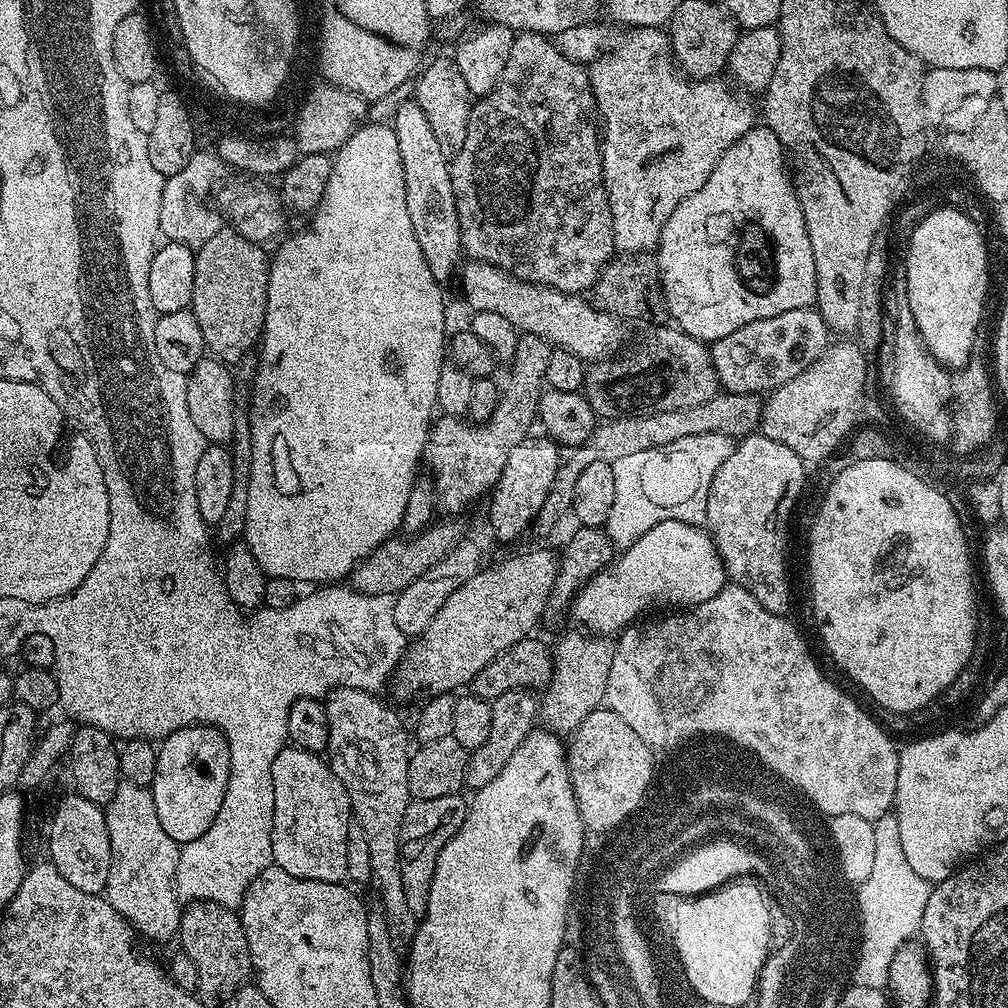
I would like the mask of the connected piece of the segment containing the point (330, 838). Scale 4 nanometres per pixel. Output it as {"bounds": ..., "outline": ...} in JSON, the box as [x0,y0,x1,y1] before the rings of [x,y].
{"bounds":[272,746,353,884],"outline":[[[285,746],[274,758],[274,826],[272,827],[272,862],[294,878],[317,880],[338,884],[348,880],[347,830],[353,822],[352,803],[348,800],[346,786],[334,774],[323,755],[307,752],[295,746]]]}

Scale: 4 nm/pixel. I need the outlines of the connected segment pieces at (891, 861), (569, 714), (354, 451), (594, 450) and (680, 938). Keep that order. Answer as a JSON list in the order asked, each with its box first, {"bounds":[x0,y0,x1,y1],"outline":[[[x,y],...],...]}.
[{"bounds":[854,815,933,990],"outline":[[[895,815],[877,833],[877,856],[879,869],[870,870],[869,876],[859,881],[854,892],[860,919],[854,980],[862,986],[884,990],[888,986],[890,962],[894,962],[894,954],[898,954],[900,947],[919,933],[922,914],[933,885],[910,870],[910,862],[906,862],[906,854],[902,854],[902,838],[898,838]]]},{"bounds":[538,631,616,734],"outline":[[[583,631],[568,632],[554,648],[552,680],[543,689],[538,704],[538,716],[543,727],[557,734],[575,732],[595,708],[605,703],[606,682],[610,678],[610,662],[614,662],[616,645],[611,639],[601,638]]]},{"bounds":[242,122,446,586],"outline":[[[368,122],[368,123],[365,123],[365,124],[364,124],[364,125],[363,125],[363,126],[362,126],[362,127],[361,127],[361,128],[360,128],[360,129],[359,129],[359,130],[357,130],[357,132],[356,132],[356,133],[355,133],[355,134],[354,134],[354,135],[352,135],[352,137],[350,137],[350,139],[349,139],[349,140],[348,140],[348,141],[346,141],[346,142],[345,142],[345,143],[344,143],[344,144],[343,144],[343,146],[341,146],[341,148],[339,148],[339,150],[338,150],[338,151],[337,151],[337,152],[336,152],[336,153],[335,153],[335,156],[334,156],[334,159],[333,159],[333,161],[332,161],[332,170],[331,170],[331,172],[330,172],[330,182],[328,182],[328,183],[327,183],[327,184],[326,184],[326,194],[322,194],[322,198],[321,198],[321,199],[320,199],[320,205],[318,205],[318,206],[317,206],[317,207],[316,207],[316,208],[315,208],[315,210],[314,210],[314,211],[313,211],[313,212],[312,212],[312,213],[311,213],[311,216],[310,216],[310,219],[312,219],[312,228],[308,228],[308,229],[306,229],[306,230],[305,230],[305,232],[296,232],[296,233],[294,233],[294,234],[293,234],[293,236],[290,236],[290,237],[288,237],[288,238],[287,238],[287,239],[286,239],[286,240],[284,240],[284,239],[281,239],[281,240],[280,240],[280,241],[279,241],[279,244],[280,244],[280,243],[281,243],[281,244],[280,244],[280,249],[278,249],[278,250],[277,250],[277,252],[276,252],[276,256],[275,256],[275,252],[274,252],[274,255],[273,255],[273,256],[272,256],[272,257],[271,257],[271,260],[270,260],[270,263],[269,263],[269,266],[268,266],[268,301],[267,301],[267,302],[266,302],[266,318],[265,318],[265,319],[264,319],[264,334],[263,334],[263,337],[262,337],[262,339],[261,339],[261,341],[260,341],[260,343],[259,343],[259,345],[258,345],[258,363],[257,363],[257,365],[256,365],[256,377],[254,377],[254,379],[252,379],[252,382],[251,382],[251,385],[250,385],[250,391],[252,391],[252,400],[251,400],[251,399],[250,399],[250,419],[251,419],[251,422],[252,422],[252,473],[251,473],[251,474],[250,474],[250,506],[246,506],[246,526],[245,526],[245,527],[244,527],[244,534],[243,534],[243,537],[242,537],[242,540],[243,540],[243,543],[244,543],[244,544],[245,544],[245,545],[246,545],[246,546],[247,546],[247,548],[249,548],[249,550],[251,550],[251,551],[252,551],[252,553],[253,553],[253,554],[254,554],[254,558],[255,558],[255,559],[256,559],[256,561],[257,561],[257,562],[258,562],[258,566],[259,566],[259,567],[260,567],[260,569],[262,569],[262,571],[264,571],[264,574],[265,574],[265,576],[267,576],[267,577],[270,577],[270,576],[277,576],[277,577],[278,577],[278,578],[290,578],[290,579],[291,579],[291,580],[295,580],[295,581],[297,581],[297,582],[299,582],[299,583],[300,583],[300,584],[301,584],[301,585],[304,585],[304,584],[312,584],[312,585],[308,585],[308,586],[328,586],[328,585],[331,585],[331,584],[332,584],[332,583],[333,583],[333,582],[340,582],[340,581],[343,581],[343,580],[340,580],[340,579],[342,579],[342,578],[343,578],[343,576],[344,576],[344,579],[345,579],[345,578],[348,578],[348,577],[351,577],[351,574],[352,574],[352,572],[353,572],[353,571],[354,571],[354,570],[355,570],[355,568],[356,568],[356,567],[358,567],[358,566],[359,566],[359,565],[360,565],[360,563],[361,563],[361,562],[363,562],[363,561],[364,561],[364,559],[365,559],[365,558],[366,558],[366,557],[367,557],[367,556],[369,556],[369,555],[370,555],[370,553],[371,553],[371,552],[373,552],[373,551],[374,551],[374,549],[376,549],[376,548],[377,548],[377,547],[379,547],[379,545],[380,545],[380,544],[382,544],[382,543],[384,543],[384,541],[385,541],[385,540],[391,540],[391,539],[393,539],[393,537],[395,537],[395,536],[396,536],[396,535],[397,535],[397,532],[398,532],[398,529],[399,529],[399,528],[400,528],[400,523],[401,523],[401,522],[402,522],[402,514],[403,514],[403,513],[405,513],[405,511],[406,511],[406,502],[407,502],[407,501],[409,501],[409,499],[410,499],[410,490],[411,490],[411,489],[412,489],[412,488],[413,488],[413,487],[414,487],[414,485],[415,485],[415,484],[416,484],[416,481],[417,481],[417,479],[418,479],[418,471],[417,471],[417,472],[416,472],[416,467],[418,467],[418,466],[419,466],[419,467],[421,467],[421,464],[422,464],[422,457],[423,457],[423,455],[424,455],[424,447],[425,447],[425,446],[426,446],[426,442],[427,442],[427,441],[428,441],[428,430],[429,430],[429,428],[431,428],[431,427],[432,427],[432,421],[433,421],[433,419],[434,419],[434,409],[435,409],[435,408],[436,408],[436,391],[437,391],[437,390],[438,390],[438,374],[439,374],[439,373],[440,373],[440,371],[442,371],[442,369],[443,369],[443,368],[444,368],[444,366],[445,366],[445,363],[446,363],[446,332],[445,332],[445,336],[444,336],[444,296],[443,296],[443,294],[442,294],[442,293],[440,293],[440,288],[441,288],[441,285],[440,285],[440,284],[439,284],[439,283],[438,283],[438,281],[436,281],[436,279],[435,279],[435,278],[434,278],[434,274],[430,274],[430,266],[426,266],[426,258],[422,258],[422,246],[418,246],[418,238],[414,238],[414,226],[410,226],[410,213],[409,213],[409,212],[408,212],[408,211],[407,211],[407,210],[406,210],[406,182],[405,182],[405,181],[404,181],[404,179],[403,179],[403,178],[402,178],[402,158],[401,158],[401,157],[400,157],[400,155],[399,155],[399,154],[398,154],[398,138],[397,138],[397,137],[396,137],[396,135],[395,135],[395,134],[394,134],[394,130],[393,130],[393,129],[392,129],[392,127],[390,127],[390,126],[389,126],[389,125],[388,125],[388,124],[387,124],[387,123],[373,123],[373,122]]]},{"bounds":[534,391,764,532],"outline":[[[721,391],[714,398],[710,398],[710,402],[702,402],[702,406],[650,412],[642,416],[619,416],[597,423],[590,438],[571,449],[561,463],[558,474],[554,474],[550,494],[546,494],[546,502],[542,502],[534,521],[535,531],[548,532],[564,515],[567,517],[571,513],[574,482],[578,482],[578,474],[582,474],[582,470],[586,470],[586,466],[593,462],[612,465],[618,458],[627,458],[629,454],[639,454],[642,450],[654,450],[654,446],[666,446],[670,442],[678,442],[678,438],[690,438],[694,434],[726,434],[733,438],[750,436],[760,427],[763,409],[764,400],[759,395]]]},{"bounds":[672,882,770,1004],"outline":[[[728,882],[703,895],[681,899],[672,914],[676,955],[684,959],[684,964],[688,964],[692,984],[696,984],[696,988],[700,988],[708,1000],[720,1000],[720,1004],[740,1004],[740,1000],[748,996],[748,988],[752,988],[752,975],[769,950],[770,942],[770,917],[765,893],[761,889],[759,892],[752,882],[734,883],[738,884]]]}]

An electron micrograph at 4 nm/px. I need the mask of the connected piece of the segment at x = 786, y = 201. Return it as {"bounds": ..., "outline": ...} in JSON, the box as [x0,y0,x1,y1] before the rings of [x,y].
{"bounds":[654,126,816,342],"outline":[[[754,126],[742,138],[738,138],[738,142],[734,142],[734,146],[730,146],[722,154],[722,158],[714,166],[714,170],[710,174],[710,178],[706,178],[706,186],[702,186],[702,190],[694,190],[694,194],[690,194],[681,204],[674,210],[674,214],[670,214],[670,218],[666,218],[666,226],[662,226],[662,234],[660,235],[660,244],[656,247],[654,253],[656,267],[660,278],[660,291],[664,297],[664,304],[668,308],[668,316],[673,320],[675,327],[684,332],[687,336],[694,337],[695,340],[703,340],[711,342],[726,338],[726,334],[734,334],[734,330],[742,330],[742,326],[746,326],[750,322],[758,322],[762,318],[774,318],[774,314],[786,314],[786,310],[798,310],[799,308],[810,308],[816,303],[816,275],[814,274],[814,250],[810,250],[810,234],[806,234],[806,218],[802,218],[802,206],[796,197],[796,189],[790,179],[789,169],[786,167],[786,153],[784,148],[778,142],[776,135],[772,133],[766,126]]]}

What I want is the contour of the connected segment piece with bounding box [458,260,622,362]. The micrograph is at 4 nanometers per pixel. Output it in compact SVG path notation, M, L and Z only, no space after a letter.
M480 260L465 263L459 269L459 280L464 300L472 312L498 314L501 318L506 318L506 322L513 324L517 333L534 334L547 344L570 350L570 354L578 354L578 358L586 362L606 360L621 351L621 321L598 310L583 295L559 292L544 284L519 280L511 272L503 272Z

